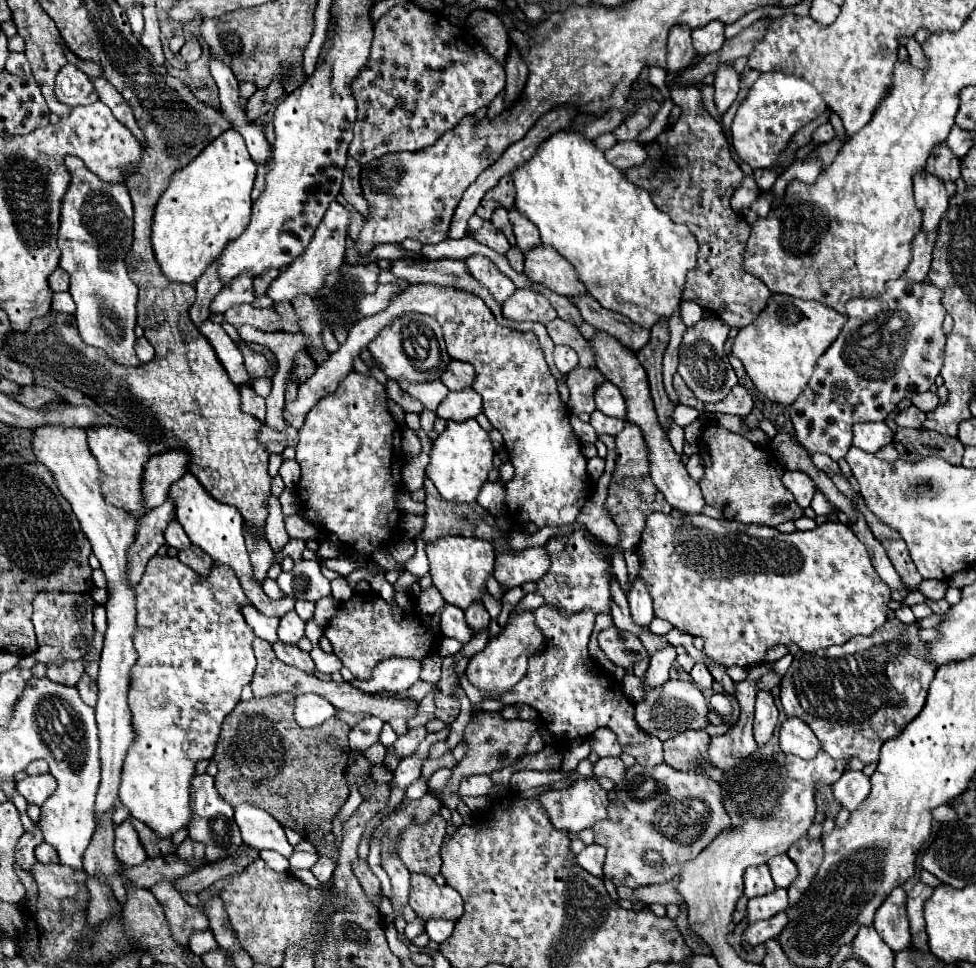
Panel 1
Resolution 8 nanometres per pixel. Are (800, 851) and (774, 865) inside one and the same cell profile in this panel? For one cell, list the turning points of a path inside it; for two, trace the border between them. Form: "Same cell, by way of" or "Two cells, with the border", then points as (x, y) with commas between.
Two cells, with the border (787, 853), (787, 856), (795, 863), (798, 870), (795, 881), (788, 889)

